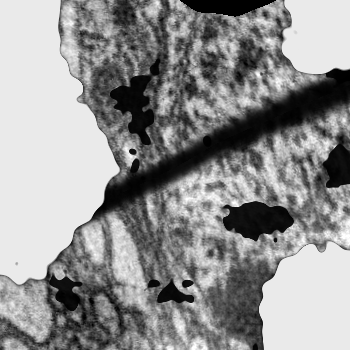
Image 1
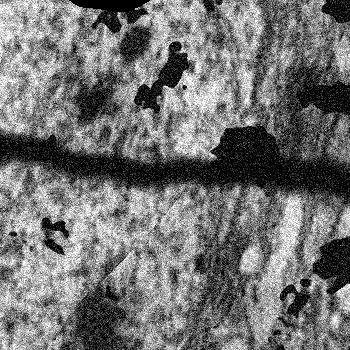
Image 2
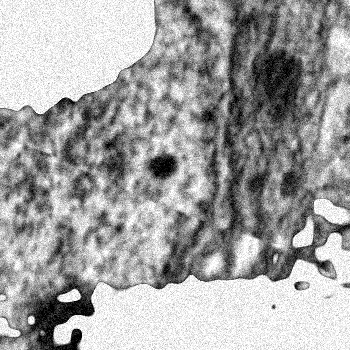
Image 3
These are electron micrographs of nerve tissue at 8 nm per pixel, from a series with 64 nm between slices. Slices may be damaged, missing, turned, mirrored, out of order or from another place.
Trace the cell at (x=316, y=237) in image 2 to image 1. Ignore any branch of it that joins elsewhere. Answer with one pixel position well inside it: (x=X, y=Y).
(x=107, y=315)

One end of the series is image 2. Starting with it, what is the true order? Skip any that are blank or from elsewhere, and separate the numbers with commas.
2, 3, 1

